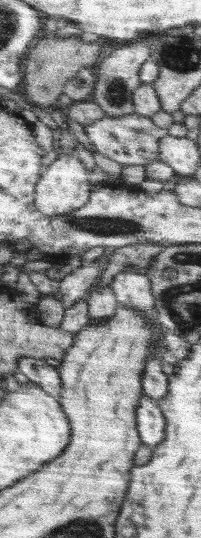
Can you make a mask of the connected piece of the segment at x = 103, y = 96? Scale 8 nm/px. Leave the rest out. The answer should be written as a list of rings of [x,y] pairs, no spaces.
[[[153,39],[151,41],[132,41],[131,45],[119,47],[113,53],[107,52],[94,68],[97,75],[91,100],[95,101],[107,117],[123,117],[134,112],[132,95],[142,83],[139,79],[141,64],[151,57]]]

